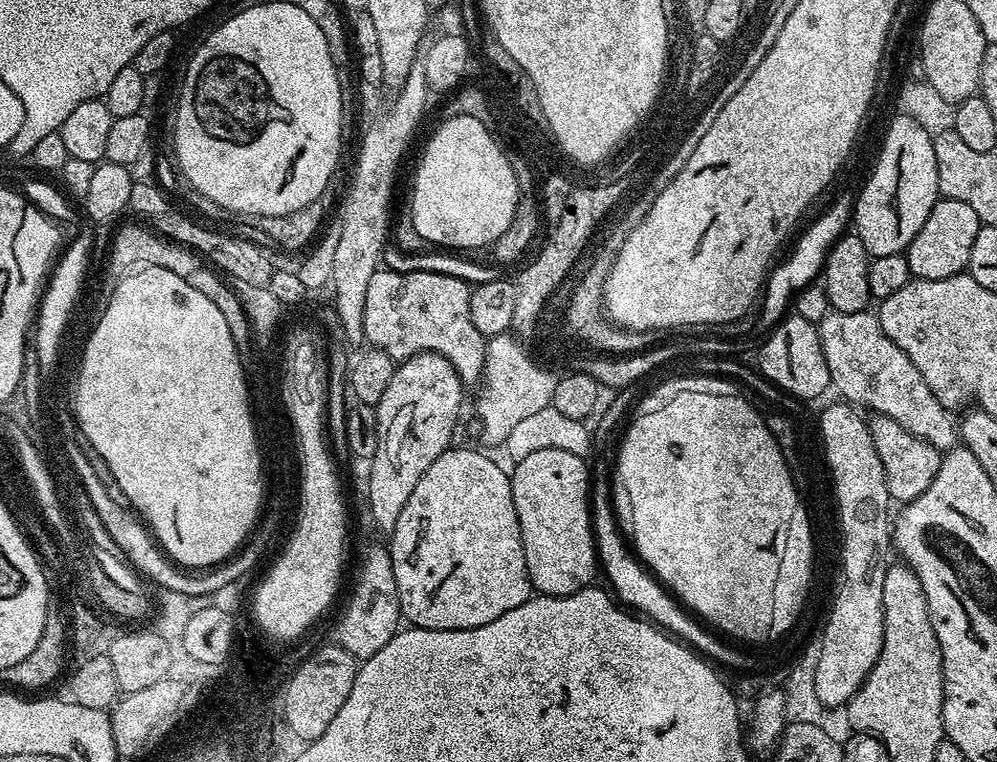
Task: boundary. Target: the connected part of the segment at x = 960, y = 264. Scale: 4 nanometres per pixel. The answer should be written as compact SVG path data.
M943 198L937 200L934 210L930 210L930 218L926 218L922 230L914 234L906 249L913 277L918 280L937 280L961 275L968 267L970 250L974 250L974 238L978 238L981 226L978 214L974 214L974 209L966 206L966 202Z

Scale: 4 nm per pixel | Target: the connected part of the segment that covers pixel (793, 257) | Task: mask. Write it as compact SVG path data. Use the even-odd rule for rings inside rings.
M848 192L842 193L836 202L803 232L790 256L769 271L760 300L762 308L758 314L758 326L762 332L774 328L784 318L796 293L819 277L828 252L847 231L846 226L848 224L849 227L853 219L854 209L855 195ZM787 306L788 309L786 309Z

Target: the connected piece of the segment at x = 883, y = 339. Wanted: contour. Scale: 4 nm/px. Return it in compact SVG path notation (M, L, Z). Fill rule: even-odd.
M868 310L854 314L833 311L817 325L823 356L826 358L827 369L830 370L831 387L834 390L836 388L847 403L856 406L862 404L872 408L871 411L877 415L893 418L908 433L930 442L941 452L955 447L959 441L959 431L955 419L951 418L951 411L938 402L933 391L926 385L925 379L919 374L918 368L910 362L910 358L887 338L879 317L870 313Z

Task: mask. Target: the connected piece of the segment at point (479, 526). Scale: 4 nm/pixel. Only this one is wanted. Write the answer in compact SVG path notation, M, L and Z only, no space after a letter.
M449 447L434 466L422 474L422 482L414 486L414 494L410 494L406 506L402 506L402 514L398 514L398 522L390 534L400 610L403 619L417 628L450 630L486 626L494 622L494 618L502 618L502 614L522 606L534 595L526 570L526 554L522 550L509 473L472 448L456 447Z

